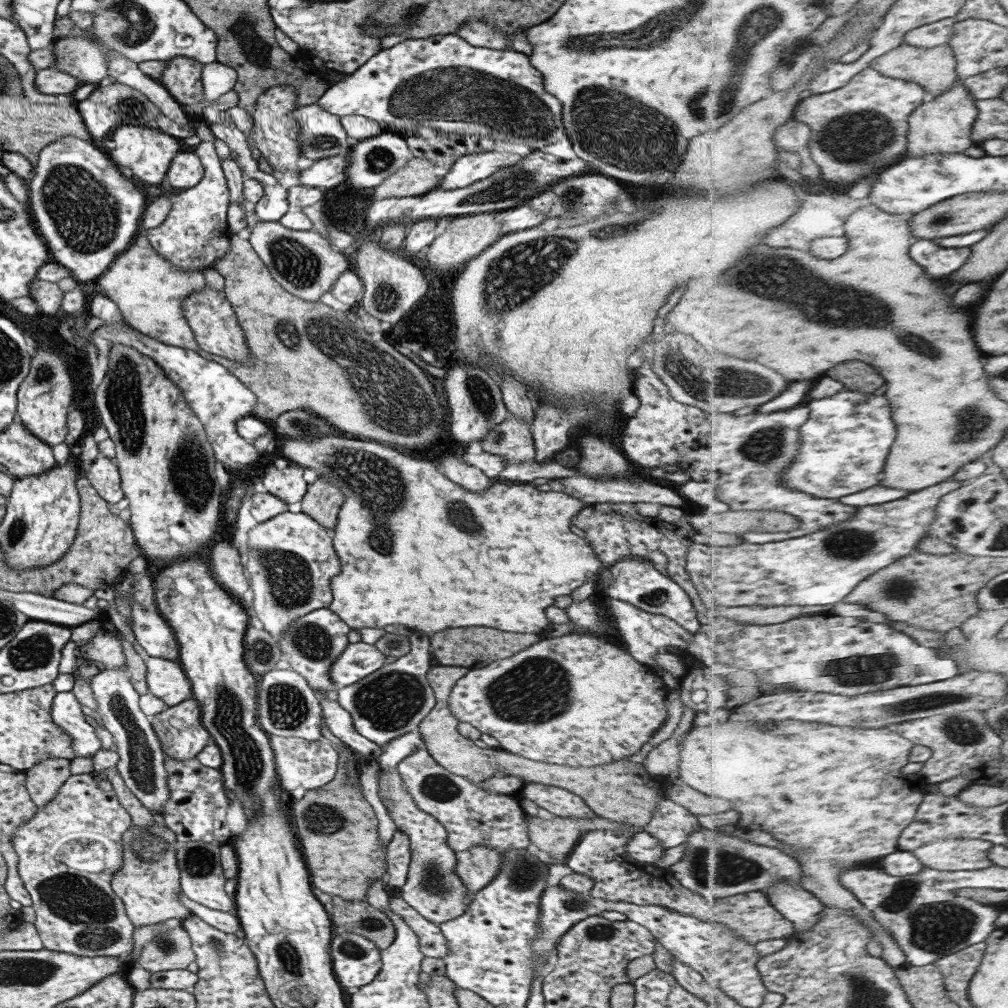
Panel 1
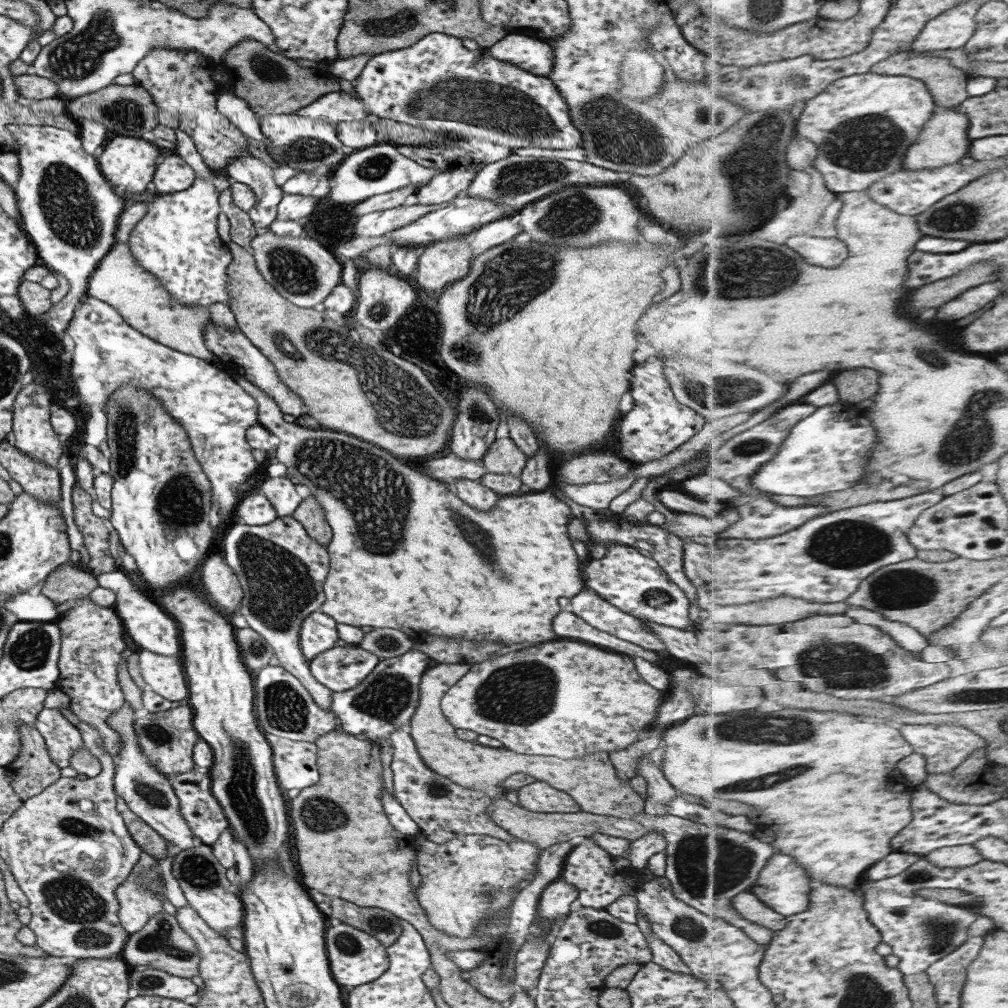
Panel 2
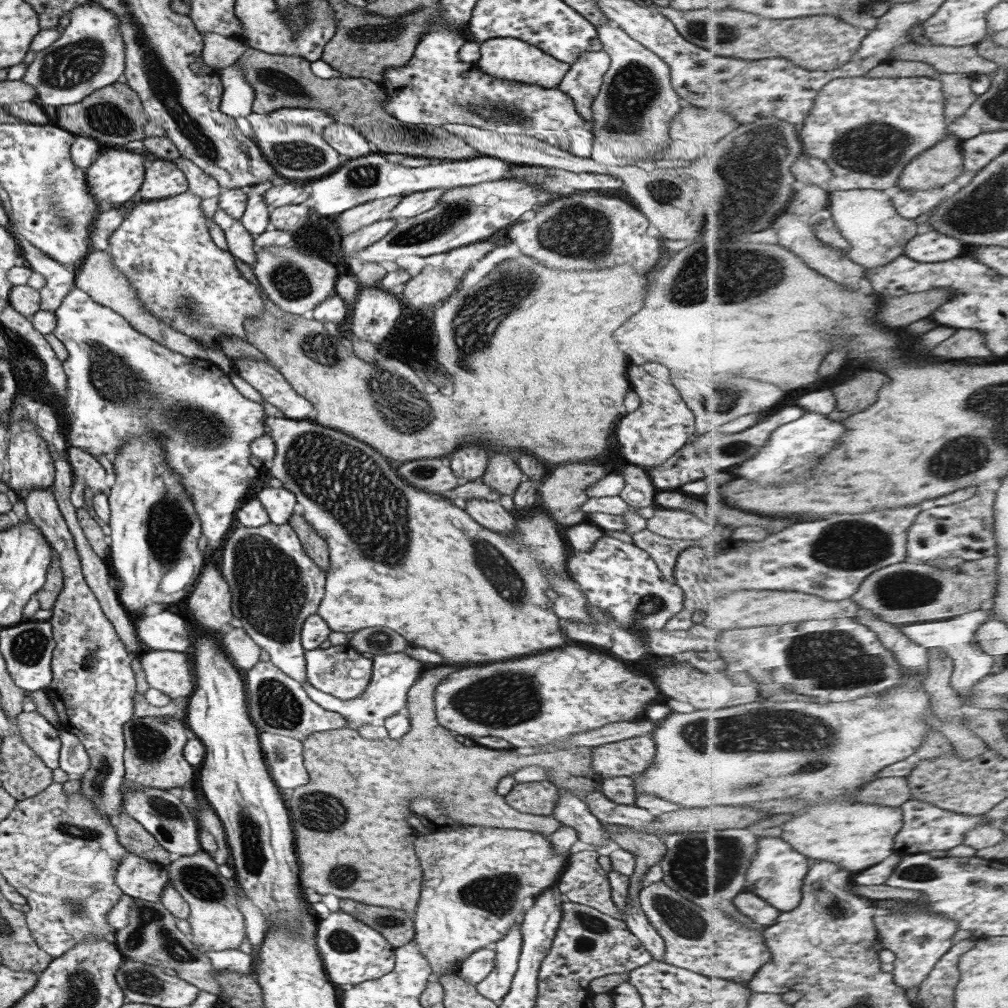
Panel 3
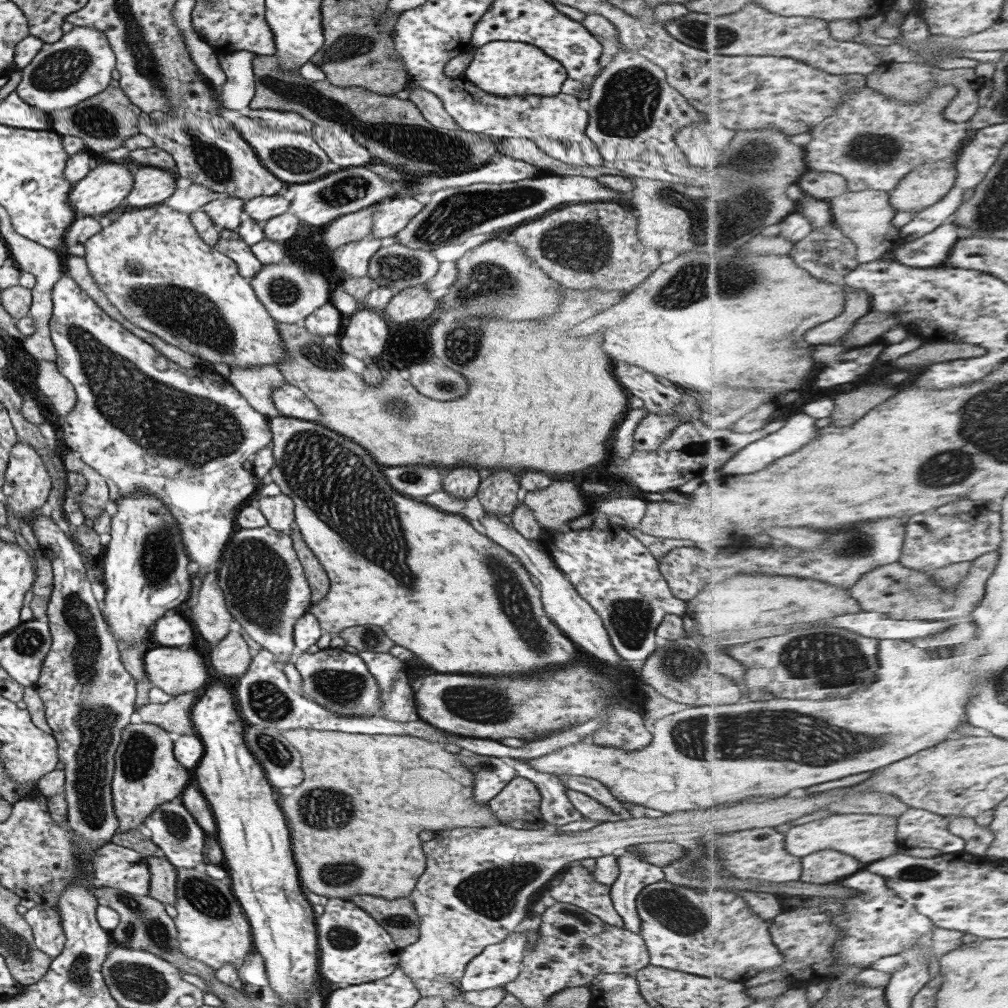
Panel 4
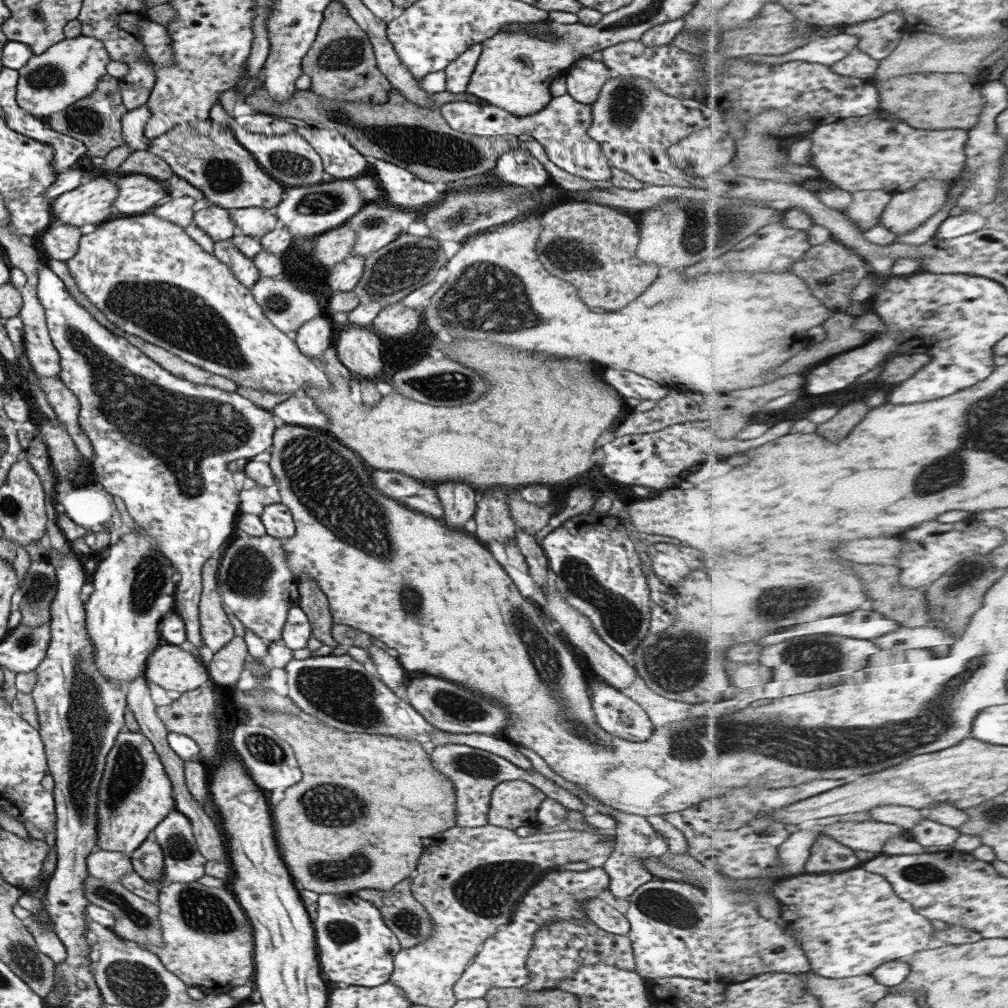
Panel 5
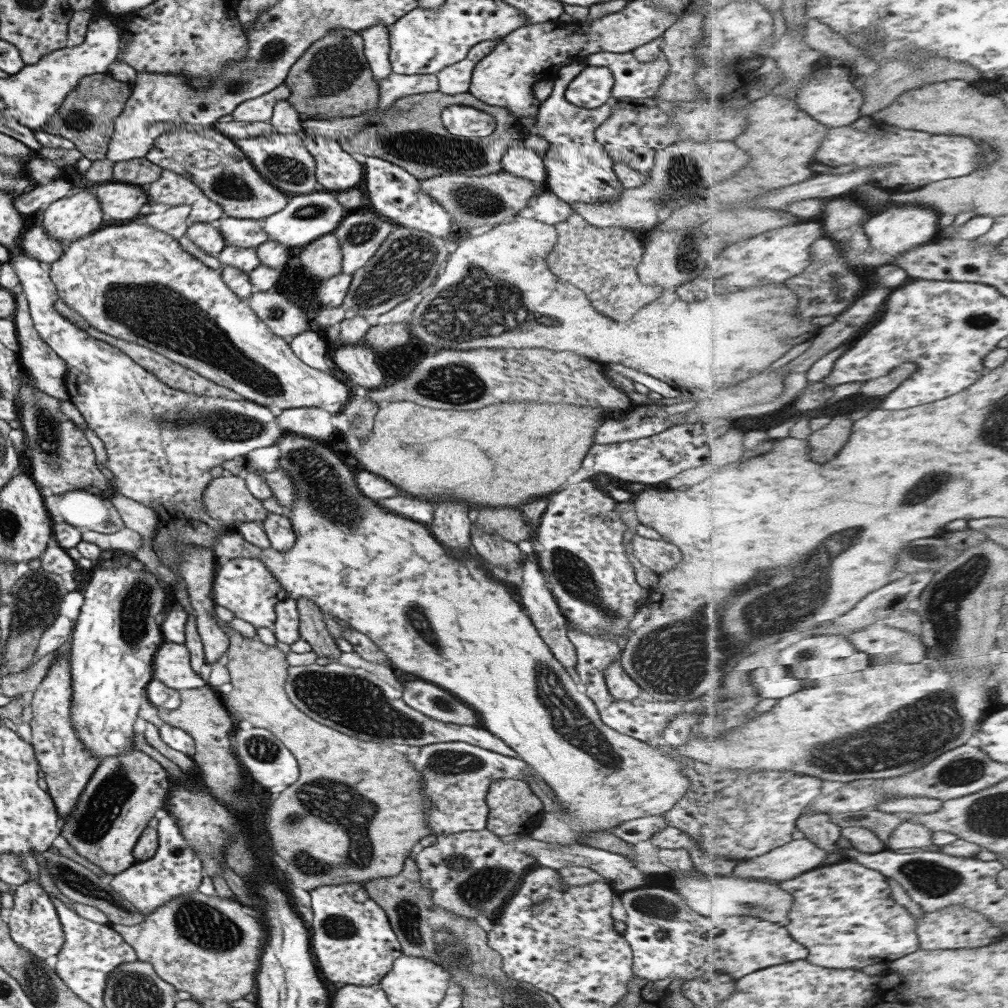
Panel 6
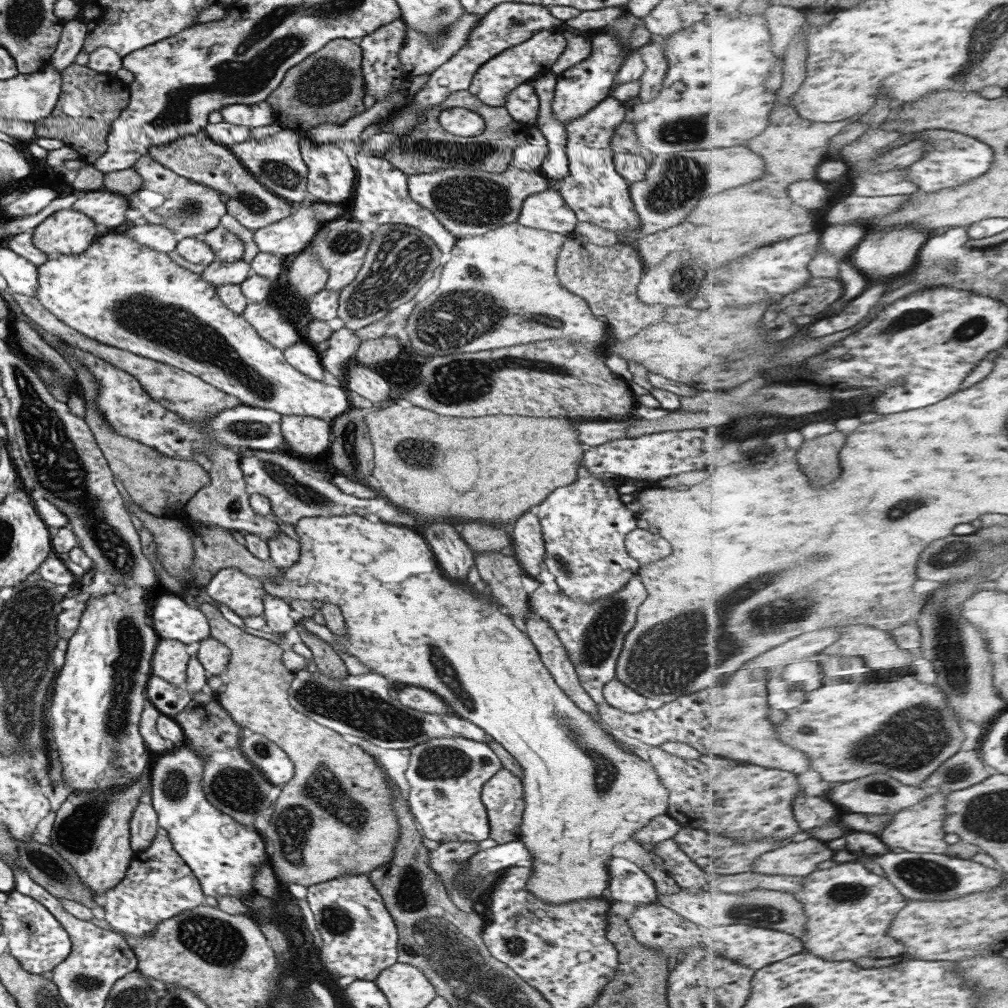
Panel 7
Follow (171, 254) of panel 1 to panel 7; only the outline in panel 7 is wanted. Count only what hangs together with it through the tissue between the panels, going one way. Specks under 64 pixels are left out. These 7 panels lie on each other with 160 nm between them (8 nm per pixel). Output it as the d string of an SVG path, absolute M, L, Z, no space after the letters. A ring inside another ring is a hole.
M107 233L98 235L94 241L82 253L74 255L60 254L53 258L48 258L43 264L37 267L38 288L35 291L37 302L57 317L63 324L74 328L77 332L84 334L87 338L92 338L97 342L128 350L133 354L150 358L152 361L162 362L176 369L184 370L189 374L194 374L203 382L214 386L217 390L221 390L225 394L230 394L239 399L241 405L252 407L263 407L267 410L274 410L282 415L297 415L304 417L315 417L325 419L329 422L336 416L343 414L351 407L348 391L341 387L327 385L322 381L313 380L295 370L290 364L284 361L283 353L278 348L272 347L267 341L261 338L257 331L240 315L231 312L225 305L221 304L221 300L215 294L215 288L201 278L200 274L193 273L177 264L173 263L167 253L157 252L148 246L142 245L135 240L131 240L124 233Z

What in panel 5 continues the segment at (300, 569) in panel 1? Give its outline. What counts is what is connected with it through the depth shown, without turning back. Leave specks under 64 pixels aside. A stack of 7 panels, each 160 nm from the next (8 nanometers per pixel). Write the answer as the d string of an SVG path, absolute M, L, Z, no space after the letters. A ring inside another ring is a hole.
M267 534L247 535L247 538L238 535L218 557L216 585L221 593L222 606L227 606L246 630L267 644L279 640L287 611L298 606L299 598L297 578L288 569L281 539Z

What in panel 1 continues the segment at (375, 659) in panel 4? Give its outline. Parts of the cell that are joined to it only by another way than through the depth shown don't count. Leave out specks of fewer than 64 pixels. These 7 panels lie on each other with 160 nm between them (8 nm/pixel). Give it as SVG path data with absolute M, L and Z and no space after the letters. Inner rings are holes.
M415 632L408 640L410 648L407 654L390 659L391 664L387 662L358 682L336 689L336 702L350 715L357 734L379 746L418 728L419 722L435 705L434 692L425 678L431 669L429 636Z

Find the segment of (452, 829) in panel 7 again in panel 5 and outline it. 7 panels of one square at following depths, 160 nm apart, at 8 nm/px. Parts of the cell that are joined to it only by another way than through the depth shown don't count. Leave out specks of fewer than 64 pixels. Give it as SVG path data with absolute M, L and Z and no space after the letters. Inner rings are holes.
M451 744L435 746L428 754L433 765L441 776L447 778L455 789L455 827L476 827L486 824L486 816L493 787L499 782L521 780L538 788L545 797L556 800L561 806L582 812L583 804L573 793L557 786L553 781L531 770L525 771L507 762L499 755L485 752L465 745Z

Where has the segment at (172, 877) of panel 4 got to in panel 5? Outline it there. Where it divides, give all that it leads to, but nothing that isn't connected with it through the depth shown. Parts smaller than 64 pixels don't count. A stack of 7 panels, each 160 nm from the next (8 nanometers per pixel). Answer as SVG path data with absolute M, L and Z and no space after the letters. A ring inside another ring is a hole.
M148 836L144 841L129 854L134 872L136 872L147 883L154 880L162 880L164 856L162 855L160 846Z

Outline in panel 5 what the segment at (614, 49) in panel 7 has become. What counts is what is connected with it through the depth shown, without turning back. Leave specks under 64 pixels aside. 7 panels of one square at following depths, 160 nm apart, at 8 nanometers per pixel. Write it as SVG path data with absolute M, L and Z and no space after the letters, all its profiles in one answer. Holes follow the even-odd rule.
M583 55L566 70L566 93L581 104L590 105L597 97L603 83L613 76L601 61Z

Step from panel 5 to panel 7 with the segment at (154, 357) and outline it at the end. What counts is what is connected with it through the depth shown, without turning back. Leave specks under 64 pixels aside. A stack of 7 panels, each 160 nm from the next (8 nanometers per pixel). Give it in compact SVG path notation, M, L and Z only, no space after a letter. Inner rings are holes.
M8 293L8 300L14 310L23 313L27 320L33 321L49 334L61 337L62 341L69 343L71 346L76 346L81 350L90 352L96 357L111 363L115 368L121 369L123 372L135 377L144 392L152 399L155 399L156 403L161 404L168 411L177 413L186 421L195 423L197 426L203 426L209 417L217 414L220 410L233 408L240 404L239 399L235 398L235 396L217 390L214 386L203 382L194 374L189 374L184 370L176 369L174 366L162 362L152 361L150 358L133 354L128 350L121 350L120 348L97 342L92 338L87 338L84 334L57 320L57 317L45 310L35 297L25 297L17 293Z

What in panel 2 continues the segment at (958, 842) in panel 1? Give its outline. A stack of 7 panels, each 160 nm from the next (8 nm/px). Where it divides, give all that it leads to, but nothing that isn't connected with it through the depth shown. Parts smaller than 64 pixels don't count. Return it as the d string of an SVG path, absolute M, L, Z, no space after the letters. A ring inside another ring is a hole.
M959 845L943 847L926 854L925 859L947 868L963 868L979 864L984 859L980 850L975 845Z

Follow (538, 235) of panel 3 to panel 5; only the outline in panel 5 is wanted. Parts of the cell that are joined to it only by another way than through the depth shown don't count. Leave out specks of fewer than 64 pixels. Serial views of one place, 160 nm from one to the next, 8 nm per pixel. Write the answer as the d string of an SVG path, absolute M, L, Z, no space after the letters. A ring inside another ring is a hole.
M535 139L522 142L521 145L541 164L551 184L570 197L568 201L539 212L541 232L534 249L542 267L549 274L574 286L579 301L589 308L619 310L643 294L643 290L653 282L660 270L657 265L644 263L636 257L636 221L611 206L588 203L585 199L577 200L579 194L596 185L557 169L555 164L549 162L543 147Z

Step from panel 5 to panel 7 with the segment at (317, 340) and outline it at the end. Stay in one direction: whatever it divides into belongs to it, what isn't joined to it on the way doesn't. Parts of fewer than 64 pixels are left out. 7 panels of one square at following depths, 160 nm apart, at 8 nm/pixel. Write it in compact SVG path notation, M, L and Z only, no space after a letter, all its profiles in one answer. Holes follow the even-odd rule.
M301 339L290 347L282 350L284 361L290 364L306 377L321 381L323 378L322 364L315 349L305 340Z

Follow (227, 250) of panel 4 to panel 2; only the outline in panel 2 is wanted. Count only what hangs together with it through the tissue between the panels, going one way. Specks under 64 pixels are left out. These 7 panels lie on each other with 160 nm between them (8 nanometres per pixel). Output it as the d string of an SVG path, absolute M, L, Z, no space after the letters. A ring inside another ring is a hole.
M229 189L223 190L218 195L218 205L220 206L221 218L229 222L230 241L242 246L250 252L250 242L255 234L255 226L249 220L248 212L241 210L231 200Z

